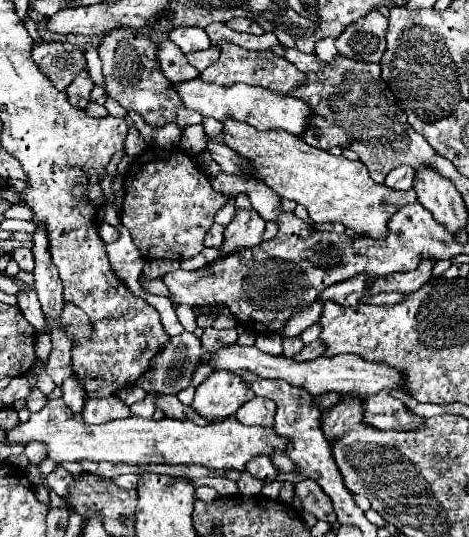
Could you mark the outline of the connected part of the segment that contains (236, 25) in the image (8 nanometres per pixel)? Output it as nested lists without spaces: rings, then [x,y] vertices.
[[[232,19],[232,21],[228,21],[228,27],[234,31],[244,31],[244,33],[252,33],[252,35],[264,33],[264,29],[260,29],[260,25],[252,19]]]

